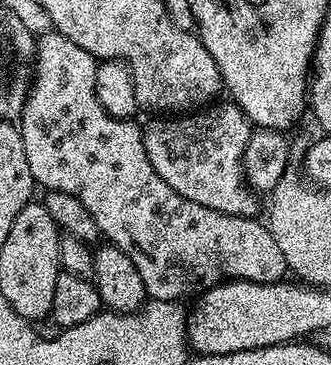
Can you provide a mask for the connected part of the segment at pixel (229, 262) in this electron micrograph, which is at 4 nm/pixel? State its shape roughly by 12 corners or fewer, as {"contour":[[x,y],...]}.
{"contour":[[37,36],[20,116],[35,184],[76,197],[151,300],[283,282],[261,218],[188,197],[99,60]]}

